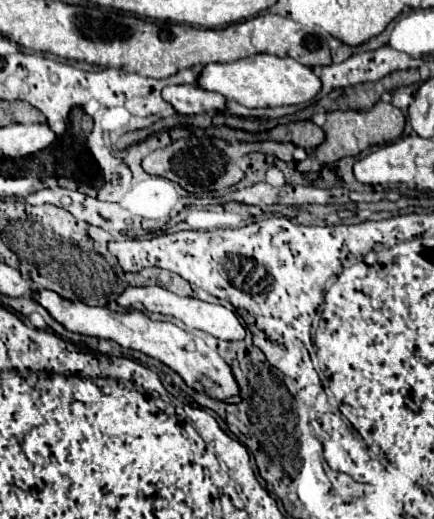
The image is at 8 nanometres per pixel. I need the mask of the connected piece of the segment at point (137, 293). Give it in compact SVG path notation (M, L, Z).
M152 285L152 287L128 287L118 299L116 303L120 307L132 307L134 303L142 303L146 307L146 311L150 313L160 313L160 315L170 315L170 317L176 317L180 319L186 327L190 329L200 329L200 331L206 331L218 339L224 339L224 341L242 341L246 331L244 327L240 325L240 321L236 319L236 315L222 307L222 305L212 305L212 303L206 303L206 301L200 301L200 299L192 299L192 297L178 297L174 293L170 293L168 289L164 287L158 287L158 285Z

